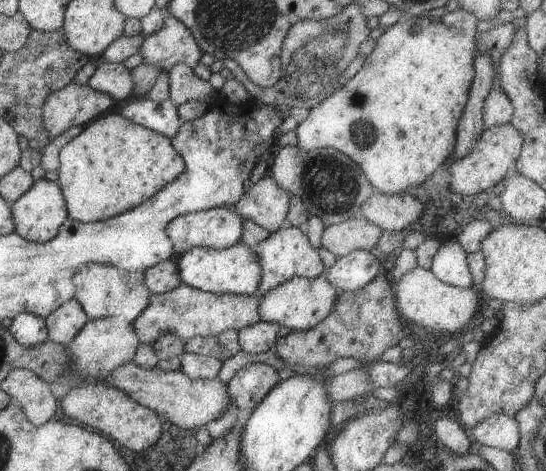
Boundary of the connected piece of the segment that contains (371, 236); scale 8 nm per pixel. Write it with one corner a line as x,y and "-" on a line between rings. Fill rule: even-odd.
360,216
323,228
321,246
336,258
353,250
369,251
380,237
380,228

